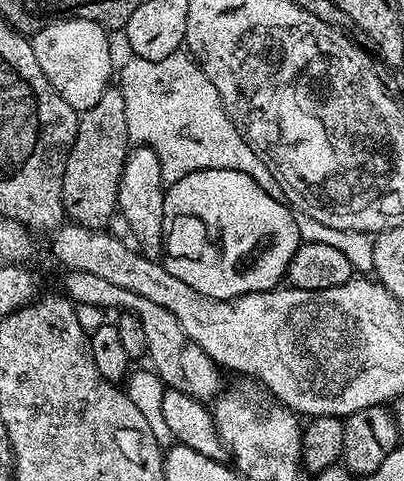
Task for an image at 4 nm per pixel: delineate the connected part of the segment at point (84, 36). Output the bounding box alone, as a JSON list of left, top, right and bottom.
[30,18,112,114]

